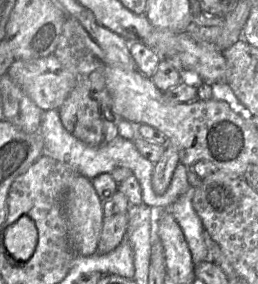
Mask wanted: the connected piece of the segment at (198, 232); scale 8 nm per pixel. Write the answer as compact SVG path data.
M193 187L168 207L183 232L191 253L193 264L209 260L209 251L204 239L204 228L192 206Z

